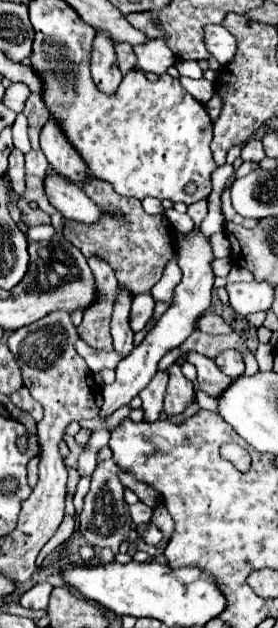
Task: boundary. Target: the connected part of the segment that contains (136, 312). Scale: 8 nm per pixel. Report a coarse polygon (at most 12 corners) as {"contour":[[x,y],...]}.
{"contour":[[151,294],[133,296],[131,328],[139,332],[153,316]]}

